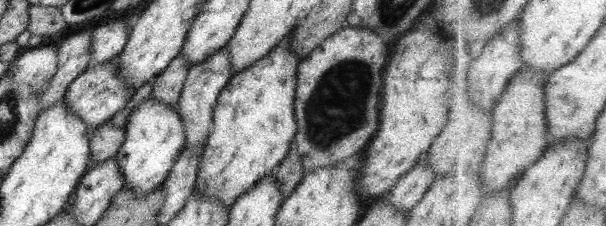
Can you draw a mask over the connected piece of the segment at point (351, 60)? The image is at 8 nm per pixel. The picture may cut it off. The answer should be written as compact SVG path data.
M345 26L319 44L298 65L293 113L298 125L294 141L302 157L304 175L325 166L338 164L363 152L378 128L382 73L388 62L390 45L385 43L371 28Z

